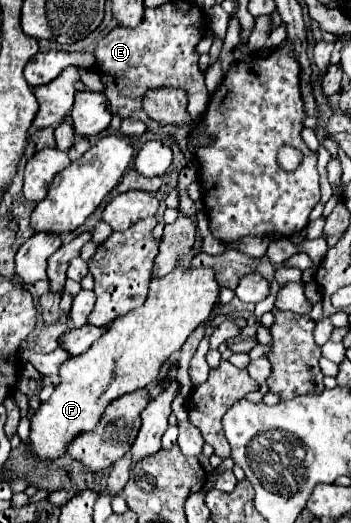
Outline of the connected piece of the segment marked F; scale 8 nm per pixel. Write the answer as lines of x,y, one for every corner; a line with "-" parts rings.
193,248
171,274
151,278
149,296
141,308
119,316
103,332
103,338
91,346
91,350
69,358
59,368
61,382
55,386
53,396
47,402
41,402
39,410
31,416
29,448
35,456
43,460
63,456
67,444
79,432
93,430
93,426
97,426
107,404
127,392
155,382
161,366
175,356
189,334
209,318
219,298
219,284
215,282
211,268
189,270
189,260
195,254
197,250

